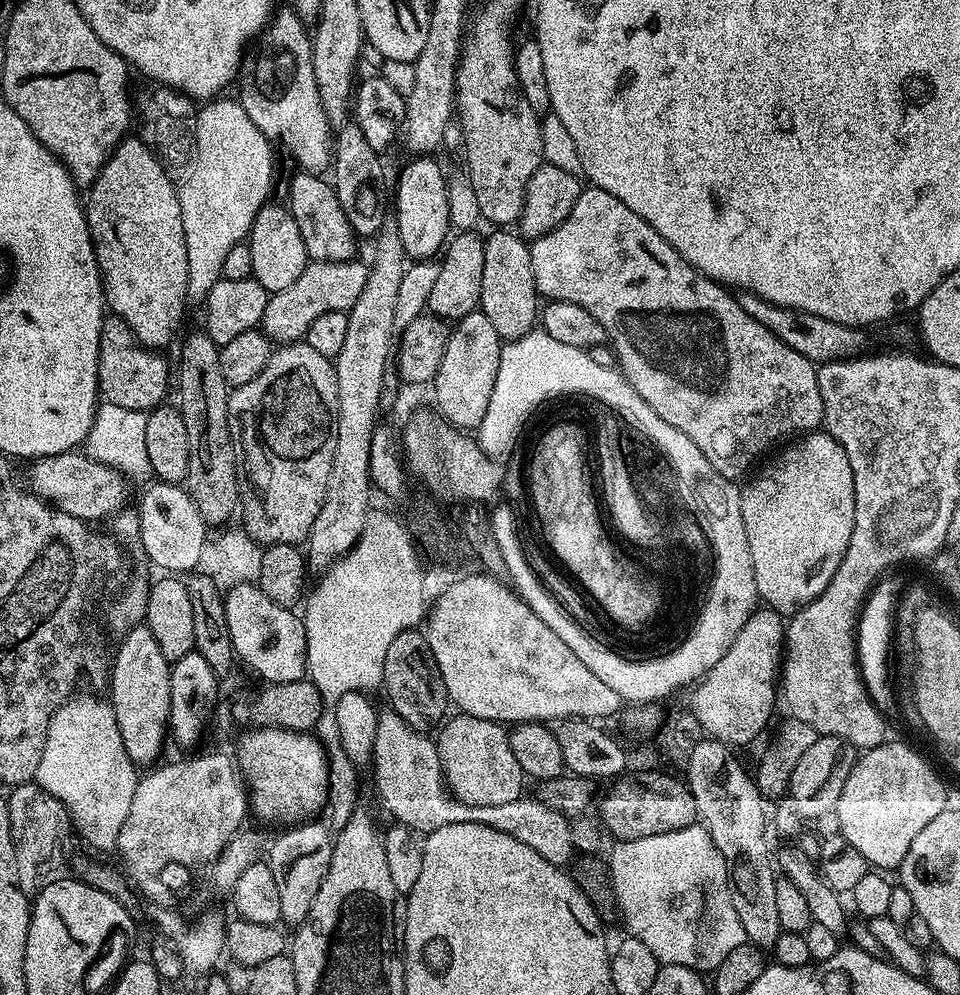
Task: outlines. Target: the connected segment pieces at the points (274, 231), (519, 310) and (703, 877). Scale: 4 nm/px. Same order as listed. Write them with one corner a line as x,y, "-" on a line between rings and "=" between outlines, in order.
269,202
258,210
246,243
250,259
254,262
251,279
257,280
269,294
286,290
286,286
298,282
298,278
302,278
302,270
306,270
310,262
296,216
283,203
=
496,230
484,241
486,250
486,263
482,266
482,294
480,295
479,311
490,318
494,330
498,330
501,341
520,340
524,335
533,331
538,324
538,293
534,282
534,270
532,269
532,250
529,241
523,235
515,236
512,230
=
697,822
670,834
622,840
615,847
610,859
610,871
619,915
622,920
624,916
627,935
646,942
661,964
677,964
693,968
701,974
712,974
726,954
734,950
734,946
746,943
742,922
732,901
729,865
703,823

